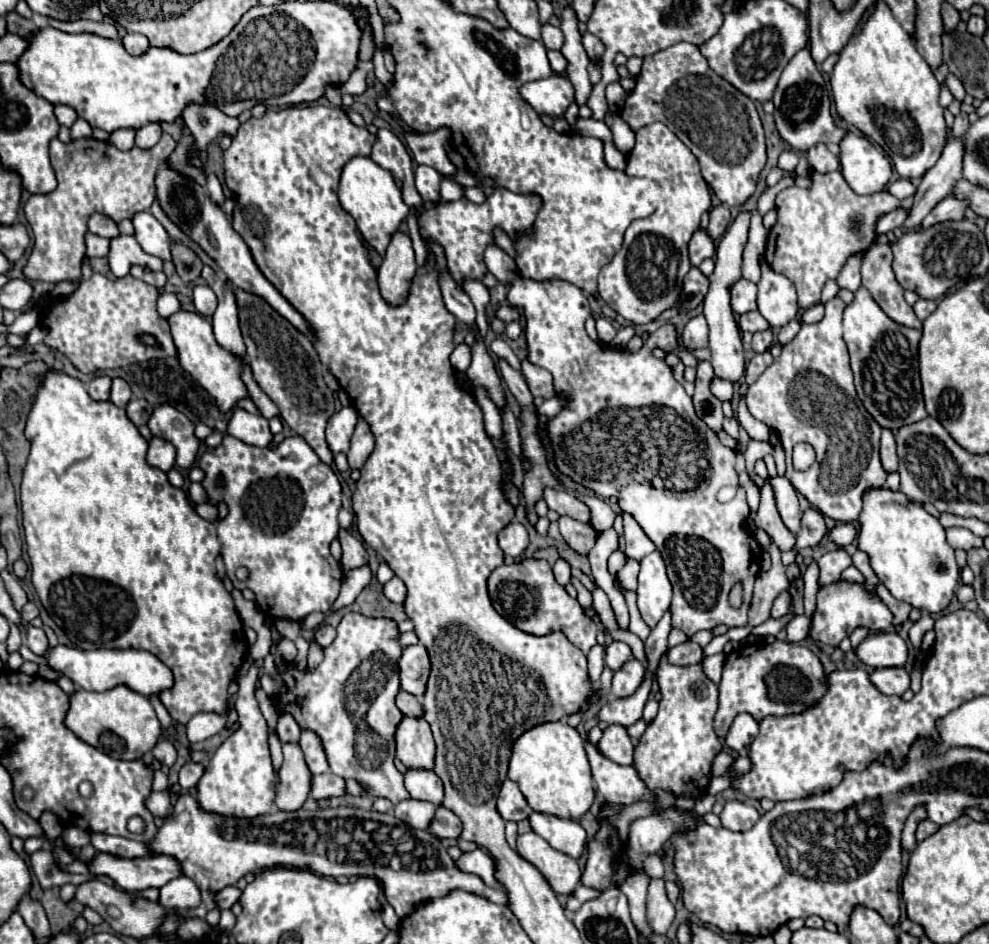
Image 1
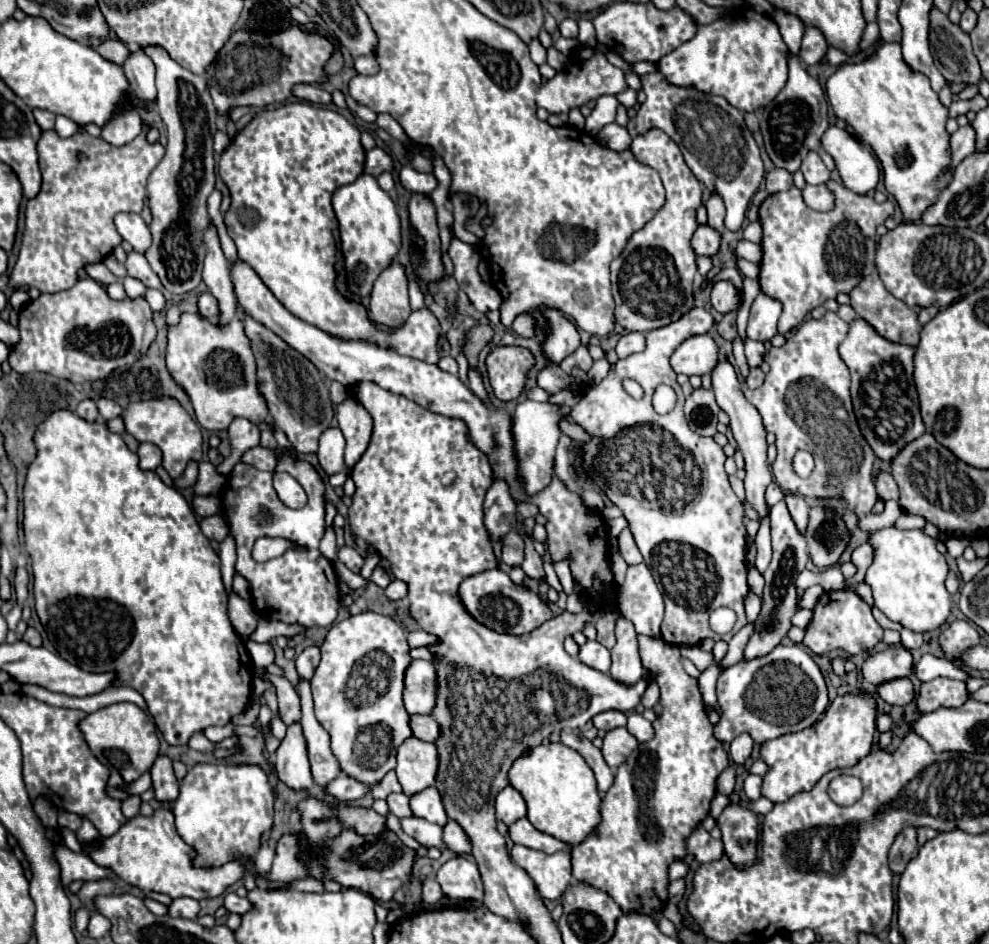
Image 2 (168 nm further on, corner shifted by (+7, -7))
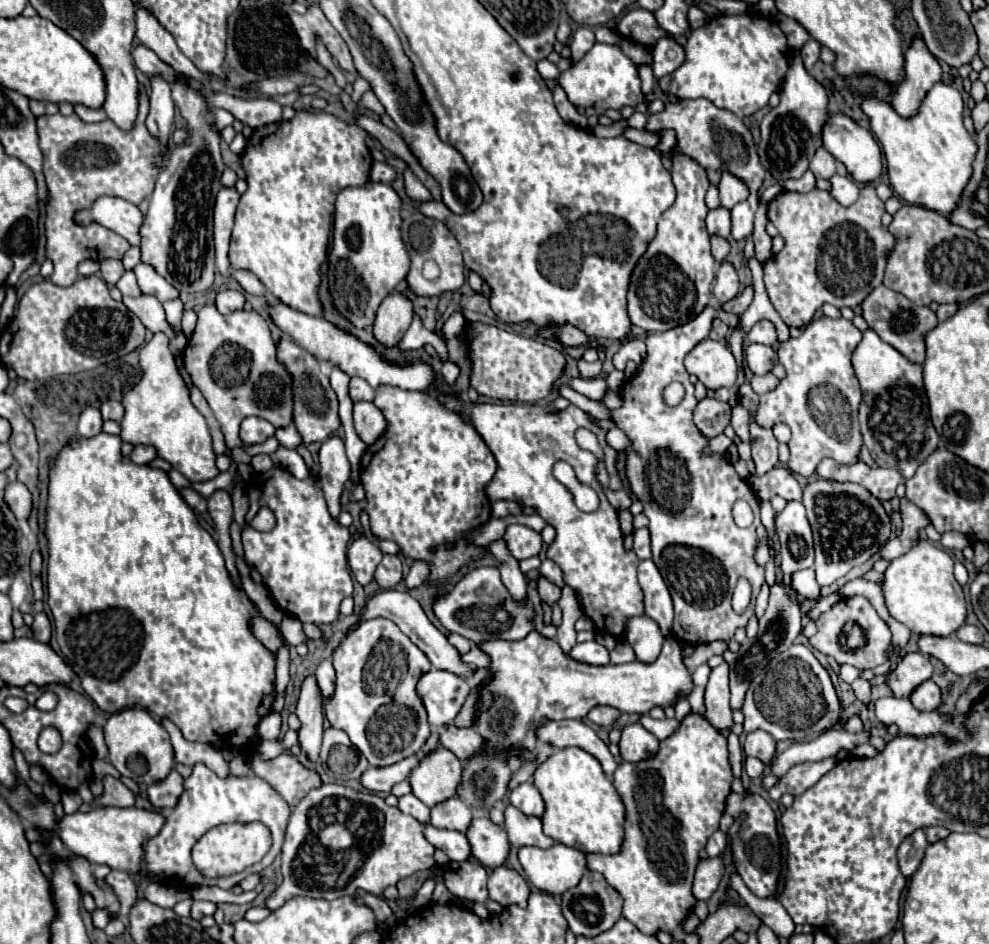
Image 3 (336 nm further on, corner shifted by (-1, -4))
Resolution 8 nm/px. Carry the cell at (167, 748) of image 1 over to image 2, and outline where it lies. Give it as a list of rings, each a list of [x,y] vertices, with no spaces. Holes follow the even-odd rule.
[[[159,756],[151,768],[153,792],[159,802],[173,802],[179,796],[179,782],[171,768],[171,758]]]

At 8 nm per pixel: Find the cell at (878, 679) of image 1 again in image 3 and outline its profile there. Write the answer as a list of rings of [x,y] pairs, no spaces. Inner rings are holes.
[[[929,679],[929,681],[923,681],[919,687],[915,687],[909,697],[907,697],[915,709],[919,711],[933,711],[939,707],[941,703],[941,689]]]

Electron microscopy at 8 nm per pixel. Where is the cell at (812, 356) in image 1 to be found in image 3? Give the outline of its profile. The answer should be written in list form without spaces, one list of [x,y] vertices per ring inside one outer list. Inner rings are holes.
[[[817,317],[813,319],[797,339],[789,339],[779,345],[779,361],[785,367],[787,375],[779,381],[779,385],[761,395],[759,409],[757,409],[757,423],[761,427],[772,429],[775,423],[785,423],[791,429],[791,457],[787,461],[789,469],[795,475],[811,477],[817,463],[825,457],[835,459],[839,465],[853,465],[859,461],[859,453],[863,447],[863,437],[859,431],[859,419],[857,419],[857,407],[861,403],[861,387],[853,373],[851,365],[851,353],[861,341],[861,331],[847,319],[831,319],[831,317]]]

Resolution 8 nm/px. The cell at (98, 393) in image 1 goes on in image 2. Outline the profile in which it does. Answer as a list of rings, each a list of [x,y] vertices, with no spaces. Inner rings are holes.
[[[83,400],[79,406],[77,406],[77,416],[87,420],[87,422],[97,422],[99,420],[99,410],[97,410],[97,404],[93,400]]]

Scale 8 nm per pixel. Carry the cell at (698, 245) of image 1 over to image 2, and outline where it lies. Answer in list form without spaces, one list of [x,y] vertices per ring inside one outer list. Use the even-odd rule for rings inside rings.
[[[703,224],[695,230],[691,244],[693,244],[693,250],[697,256],[715,256],[719,250],[719,244],[721,244],[721,234],[719,234],[719,230]]]

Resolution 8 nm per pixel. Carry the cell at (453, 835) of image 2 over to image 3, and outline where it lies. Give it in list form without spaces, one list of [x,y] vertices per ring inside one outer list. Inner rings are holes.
[[[477,815],[471,821],[471,829],[467,829],[465,837],[471,845],[471,855],[485,867],[495,869],[507,861],[509,841],[507,833],[489,821],[485,815]]]

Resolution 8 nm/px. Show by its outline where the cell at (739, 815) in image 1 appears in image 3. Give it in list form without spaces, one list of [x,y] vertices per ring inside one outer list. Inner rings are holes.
[[[731,793],[727,797],[727,809],[725,809],[733,819],[739,819],[745,815],[741,821],[739,833],[731,841],[731,853],[733,853],[733,863],[745,885],[755,893],[757,897],[771,897],[777,887],[777,879],[781,873],[781,839],[777,831],[777,819],[769,803],[755,793]]]

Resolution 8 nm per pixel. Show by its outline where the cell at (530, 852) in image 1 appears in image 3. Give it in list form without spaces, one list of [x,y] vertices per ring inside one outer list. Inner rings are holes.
[[[555,843],[549,849],[521,847],[519,861],[529,881],[549,895],[563,895],[587,871],[585,853],[563,843]]]

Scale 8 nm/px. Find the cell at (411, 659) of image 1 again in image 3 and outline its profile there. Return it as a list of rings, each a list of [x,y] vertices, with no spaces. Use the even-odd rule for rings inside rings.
[[[431,669],[423,673],[417,683],[417,693],[427,709],[431,727],[453,723],[469,691],[471,687],[465,679],[441,669]]]

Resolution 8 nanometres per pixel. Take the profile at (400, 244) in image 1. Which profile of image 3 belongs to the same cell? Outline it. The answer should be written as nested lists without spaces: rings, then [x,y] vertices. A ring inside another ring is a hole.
[[[391,291],[377,309],[377,317],[373,323],[373,333],[377,341],[385,345],[397,345],[409,329],[413,315],[415,311],[411,299],[407,299],[403,293]]]

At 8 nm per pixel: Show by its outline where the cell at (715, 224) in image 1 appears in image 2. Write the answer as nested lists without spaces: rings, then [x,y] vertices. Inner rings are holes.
[[[717,192],[711,194],[711,198],[705,202],[707,206],[707,214],[709,214],[709,226],[715,230],[723,230],[723,218],[725,218],[725,204],[721,200],[721,196]]]

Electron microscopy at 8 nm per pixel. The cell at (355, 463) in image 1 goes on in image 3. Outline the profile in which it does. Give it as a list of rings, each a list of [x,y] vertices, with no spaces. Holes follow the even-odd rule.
[[[355,403],[353,419],[355,419],[355,431],[365,445],[375,443],[387,425],[383,413],[373,403]]]

